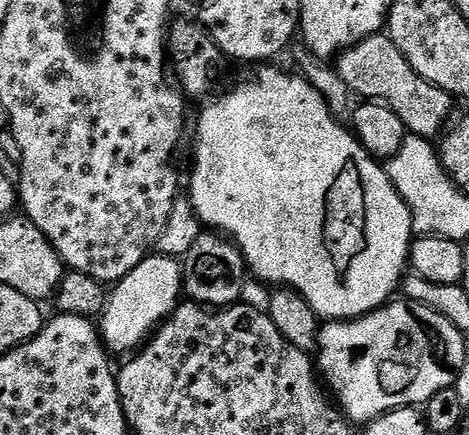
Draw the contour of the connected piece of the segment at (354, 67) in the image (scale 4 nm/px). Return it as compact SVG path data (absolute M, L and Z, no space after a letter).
M380 32L369 36L357 45L344 50L338 55L338 62L340 80L353 93L360 94L358 96L360 99L380 102L393 108L393 112L397 112L401 124L405 124L408 132L431 140L448 125L449 119L452 117L452 95L437 88L437 84L429 84L429 80L417 76L417 72L413 72L409 60L405 60L405 56L401 56L401 52L386 33Z

